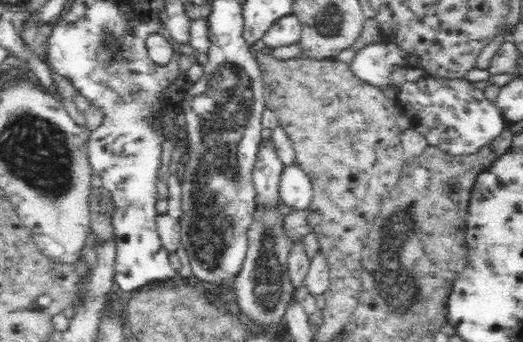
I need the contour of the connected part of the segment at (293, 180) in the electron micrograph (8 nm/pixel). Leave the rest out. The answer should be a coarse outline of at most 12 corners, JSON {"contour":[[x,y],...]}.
{"contour":[[293,162],[277,189],[290,210],[308,209],[314,195],[308,174]]}

